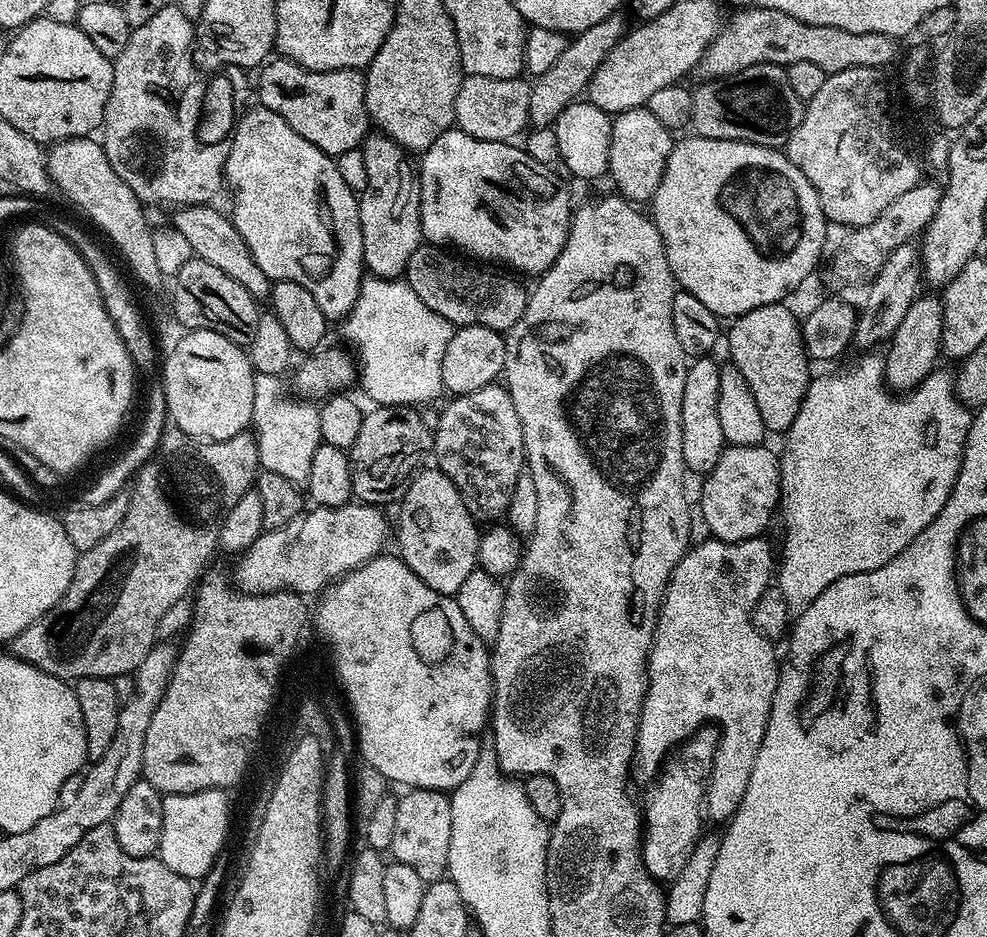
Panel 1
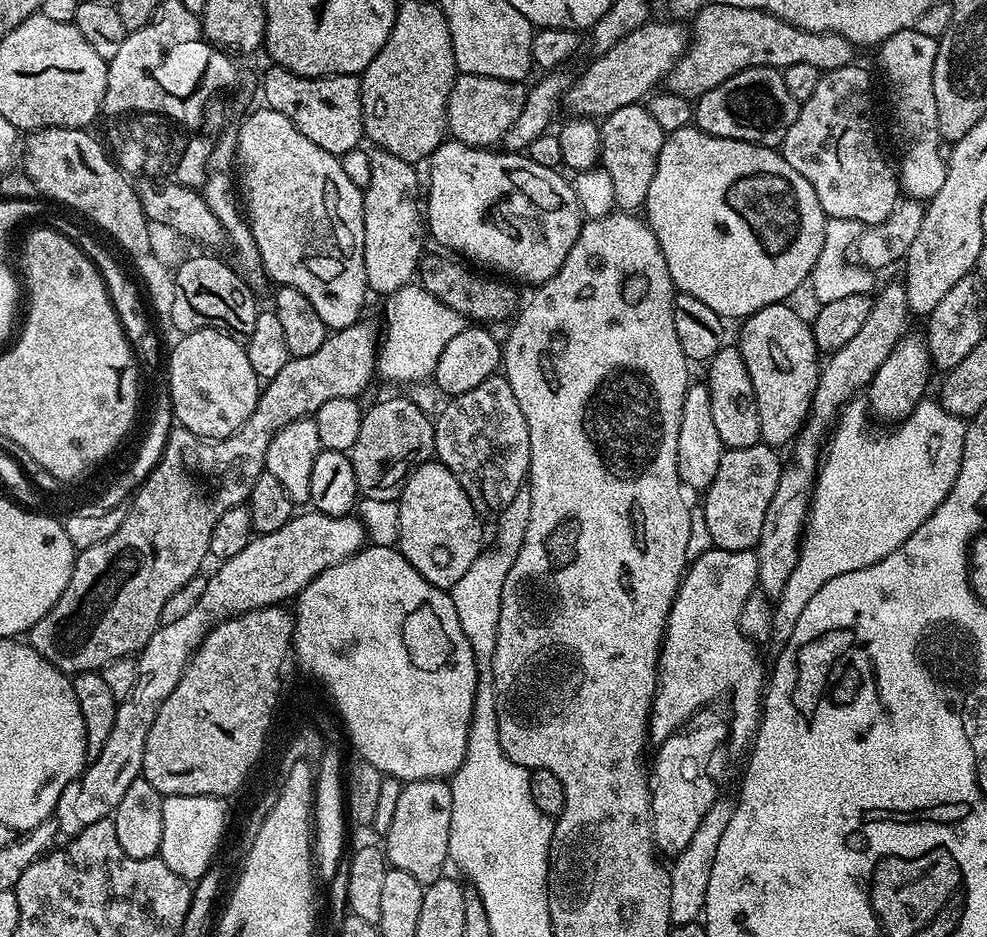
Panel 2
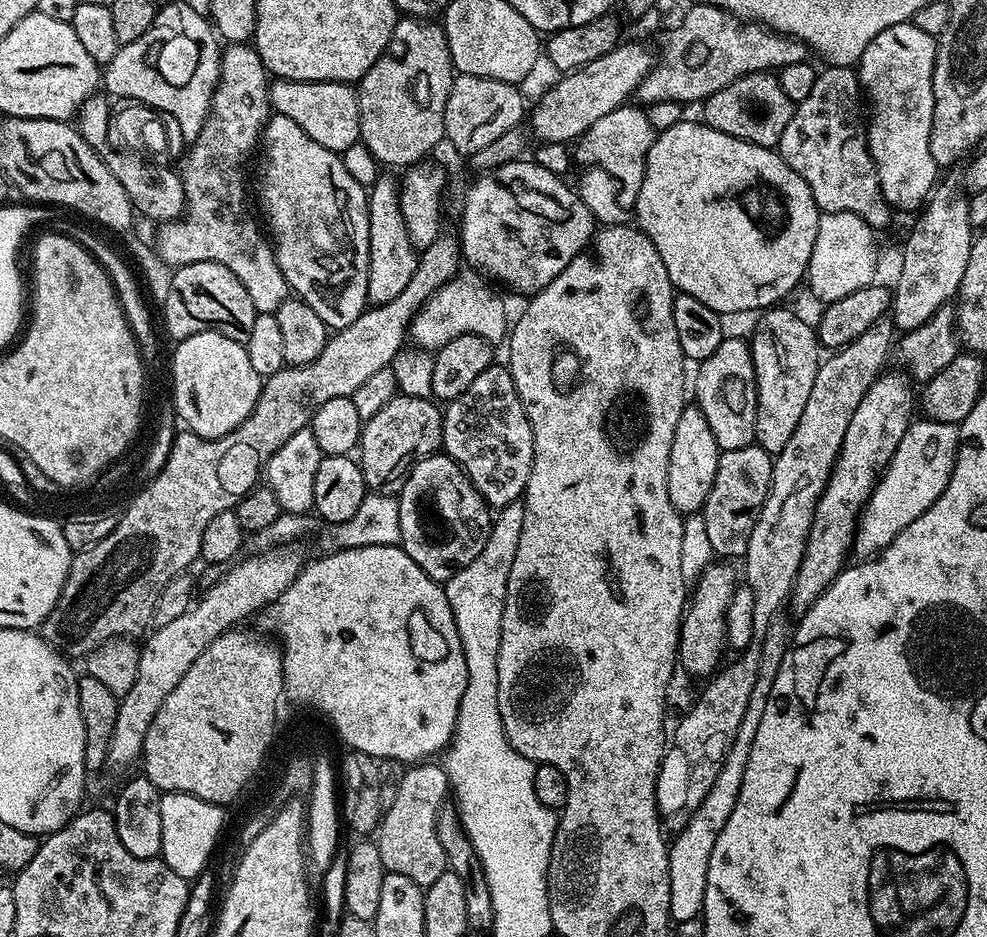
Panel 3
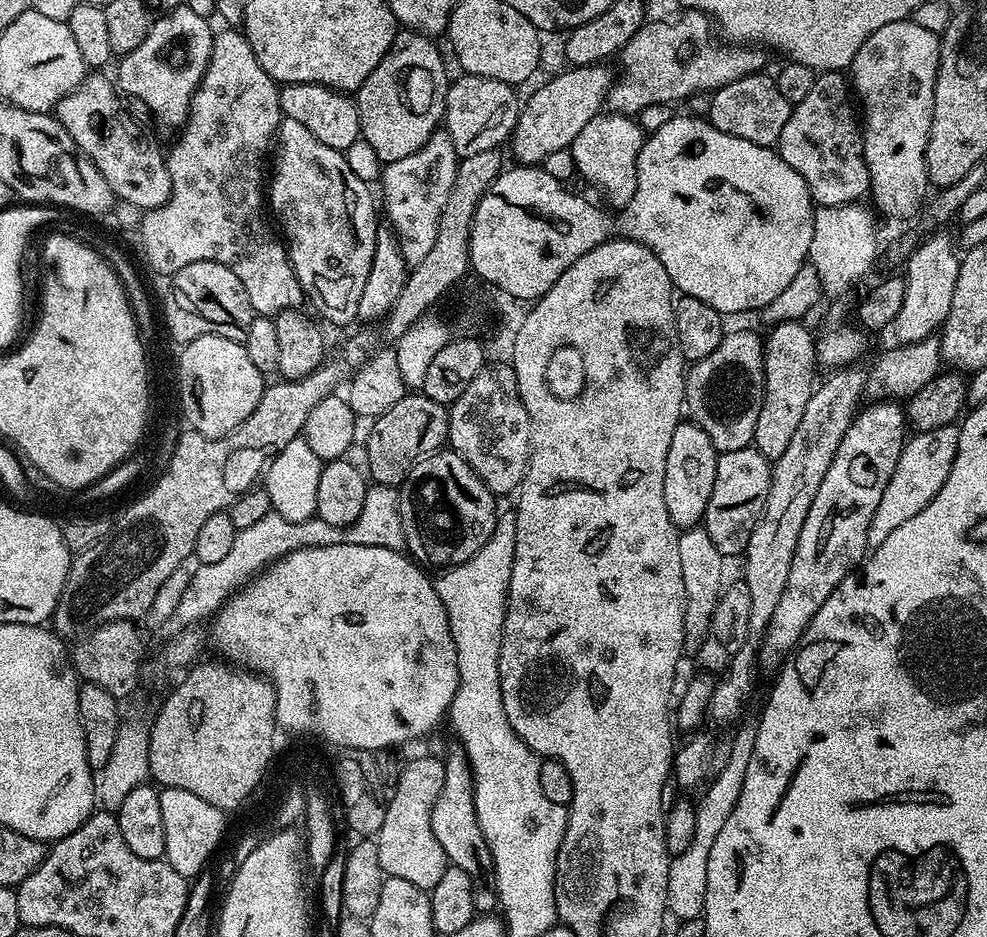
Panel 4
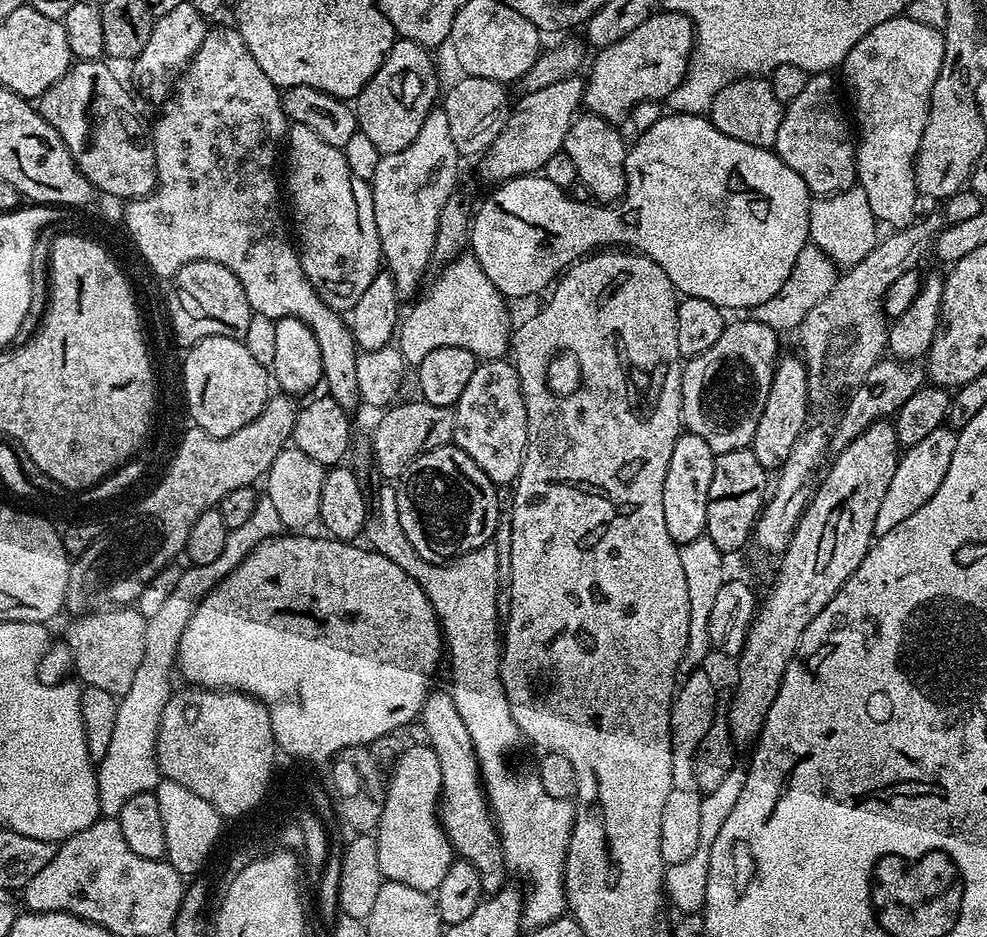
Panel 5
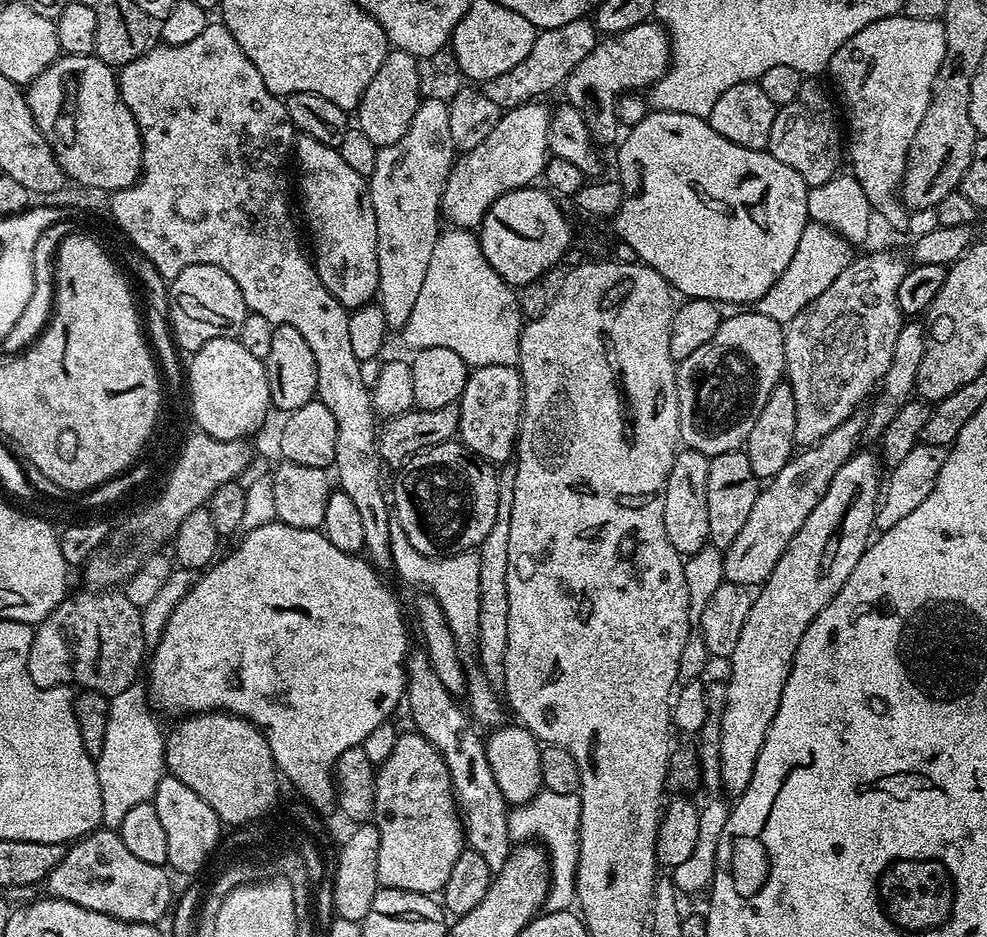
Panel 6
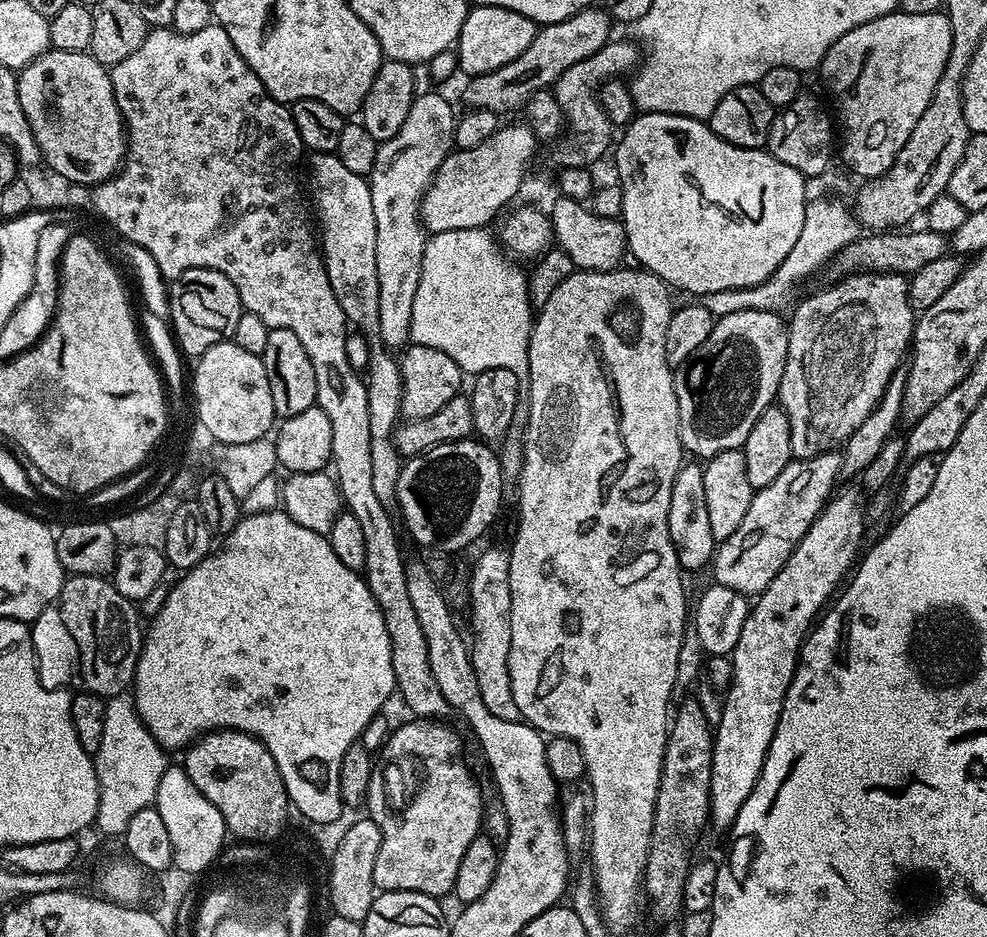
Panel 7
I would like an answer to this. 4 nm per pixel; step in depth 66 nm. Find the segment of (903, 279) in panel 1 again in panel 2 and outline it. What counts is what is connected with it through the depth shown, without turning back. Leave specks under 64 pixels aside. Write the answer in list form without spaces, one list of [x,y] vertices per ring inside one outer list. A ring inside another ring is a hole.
[[[903,283],[888,284],[880,293],[875,293],[870,318],[866,318],[866,322],[859,328],[858,334],[854,334],[854,338],[850,338],[850,342],[846,342],[846,346],[842,346],[842,350],[831,353],[823,361],[820,369],[820,381],[814,390],[814,398],[812,399],[812,411],[804,427],[801,428],[800,435],[791,445],[792,457],[786,460],[786,463],[780,469],[778,490],[774,490],[774,498],[770,498],[770,506],[766,506],[766,518],[762,521],[760,542],[754,549],[758,562],[757,585],[770,598],[779,597],[781,590],[785,588],[787,578],[790,578],[790,570],[794,570],[794,566],[798,562],[800,537],[804,534],[804,525],[808,519],[808,510],[812,502],[812,489],[816,487],[816,474],[822,463],[820,443],[824,440],[824,431],[827,428],[829,431],[833,427],[834,421],[839,417],[840,412],[849,400],[867,389],[868,384],[874,378],[874,374],[878,374],[878,366],[882,366],[882,362],[886,362],[886,358],[890,358],[890,350],[894,350],[896,343],[906,335],[906,329],[909,327],[909,325],[907,326],[908,319],[910,319],[910,313]]]

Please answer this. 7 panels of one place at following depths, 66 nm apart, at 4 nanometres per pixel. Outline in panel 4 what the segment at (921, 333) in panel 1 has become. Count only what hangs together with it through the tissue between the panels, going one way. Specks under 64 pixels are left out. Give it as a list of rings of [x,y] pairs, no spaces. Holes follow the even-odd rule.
[[[880,400],[868,407],[857,411],[850,430],[846,430],[846,438],[842,438],[842,446],[838,446],[838,454],[834,454],[834,462],[830,462],[830,470],[826,470],[814,502],[810,502],[810,514],[802,522],[802,534],[798,534],[794,562],[790,564],[790,578],[761,642],[759,663],[764,668],[775,669],[795,649],[814,614],[822,610],[822,602],[866,559],[874,510],[878,510],[878,502],[886,494],[886,486],[906,443],[903,403]]]

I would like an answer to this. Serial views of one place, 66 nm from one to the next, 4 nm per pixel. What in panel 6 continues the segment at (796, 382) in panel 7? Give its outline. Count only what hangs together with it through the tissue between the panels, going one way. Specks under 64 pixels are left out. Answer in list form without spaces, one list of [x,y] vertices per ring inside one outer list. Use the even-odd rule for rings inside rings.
[[[872,252],[869,256],[857,255],[852,264],[846,266],[834,282],[830,283],[818,298],[814,298],[796,317],[784,328],[784,367],[786,369],[786,383],[794,390],[794,410],[796,411],[795,443],[800,446],[811,446],[820,443],[830,430],[834,430],[846,418],[850,418],[857,411],[856,408],[868,396],[868,391],[875,389],[883,381],[886,370],[890,370],[890,358],[894,358],[894,345],[898,338],[898,330],[902,323],[902,313],[898,306],[898,286],[902,286],[902,278],[906,278],[910,267],[909,261],[895,256],[892,252]]]

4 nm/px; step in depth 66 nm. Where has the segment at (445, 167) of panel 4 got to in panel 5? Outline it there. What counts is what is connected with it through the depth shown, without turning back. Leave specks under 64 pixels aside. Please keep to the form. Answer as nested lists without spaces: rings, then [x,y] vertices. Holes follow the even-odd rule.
[[[440,106],[433,108],[426,122],[422,122],[418,138],[414,138],[414,142],[410,142],[406,150],[398,150],[398,154],[386,154],[380,157],[378,170],[374,170],[374,178],[370,181],[374,198],[374,222],[378,226],[382,264],[392,276],[397,297],[412,295],[415,297],[421,291],[420,279],[432,264],[434,238],[438,234],[438,214],[442,214],[446,198],[450,198],[450,194],[457,191],[456,179],[460,176],[460,163],[462,163],[461,154],[454,146],[454,138],[450,138],[450,122],[443,107]]]

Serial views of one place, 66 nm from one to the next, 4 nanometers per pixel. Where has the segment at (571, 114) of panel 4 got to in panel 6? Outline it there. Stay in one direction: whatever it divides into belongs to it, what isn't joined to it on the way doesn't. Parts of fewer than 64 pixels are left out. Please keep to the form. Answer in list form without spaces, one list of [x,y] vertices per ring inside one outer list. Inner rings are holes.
[[[529,102],[507,109],[482,146],[457,155],[440,203],[443,219],[447,223],[449,220],[453,229],[479,229],[490,206],[502,198],[502,194],[535,185],[543,177],[550,159],[548,138],[552,134],[552,118],[553,113],[550,108],[548,112],[544,102]]]

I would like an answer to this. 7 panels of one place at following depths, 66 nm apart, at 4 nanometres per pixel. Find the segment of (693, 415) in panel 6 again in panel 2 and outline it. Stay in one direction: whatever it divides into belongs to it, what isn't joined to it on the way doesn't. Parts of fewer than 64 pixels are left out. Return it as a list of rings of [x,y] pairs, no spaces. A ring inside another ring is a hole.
[[[725,346],[707,361],[708,377],[706,383],[710,390],[710,410],[714,414],[714,427],[718,429],[718,438],[722,438],[725,449],[745,448],[761,443],[758,426],[758,406],[754,398],[754,386],[742,362],[739,347]]]

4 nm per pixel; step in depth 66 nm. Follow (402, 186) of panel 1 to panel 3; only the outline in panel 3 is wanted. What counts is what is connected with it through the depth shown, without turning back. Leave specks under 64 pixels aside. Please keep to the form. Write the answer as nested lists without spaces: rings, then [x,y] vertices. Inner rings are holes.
[[[382,174],[373,182],[368,192],[368,221],[370,222],[370,258],[368,259],[368,304],[375,306],[394,302],[402,290],[414,278],[418,249],[406,234],[406,222],[402,218],[400,190],[397,177]]]

